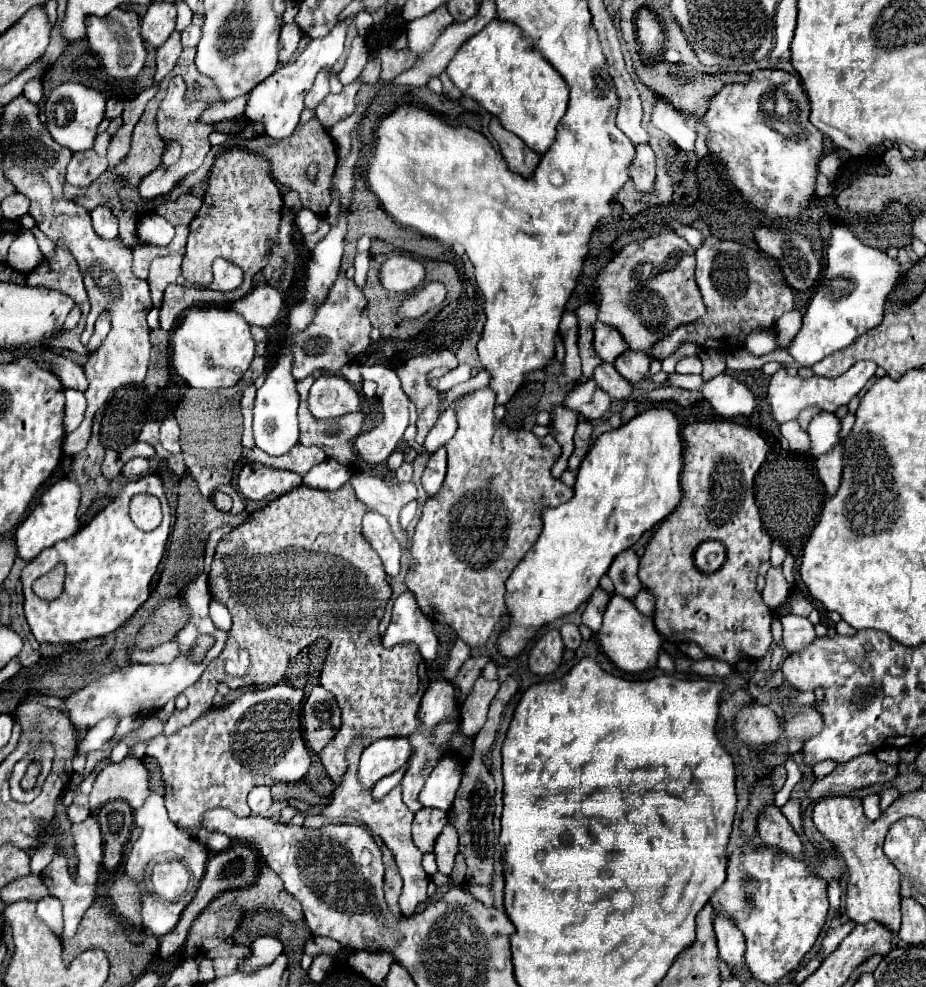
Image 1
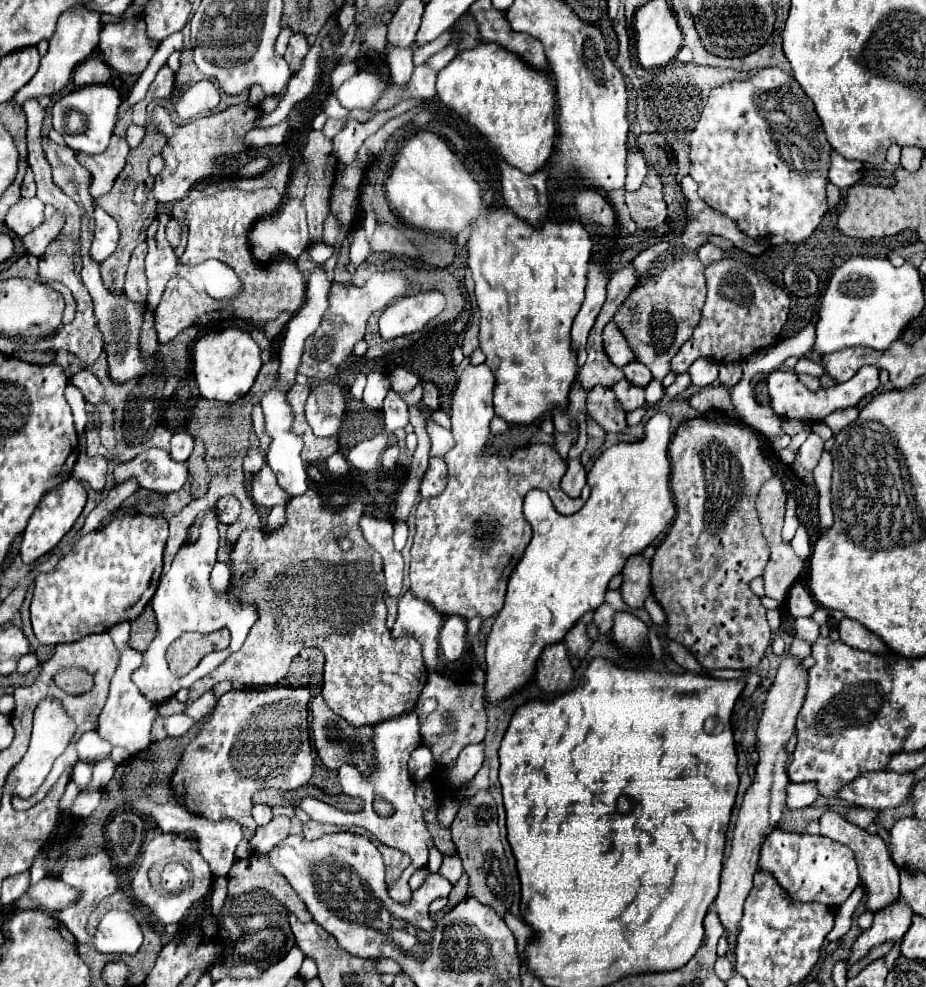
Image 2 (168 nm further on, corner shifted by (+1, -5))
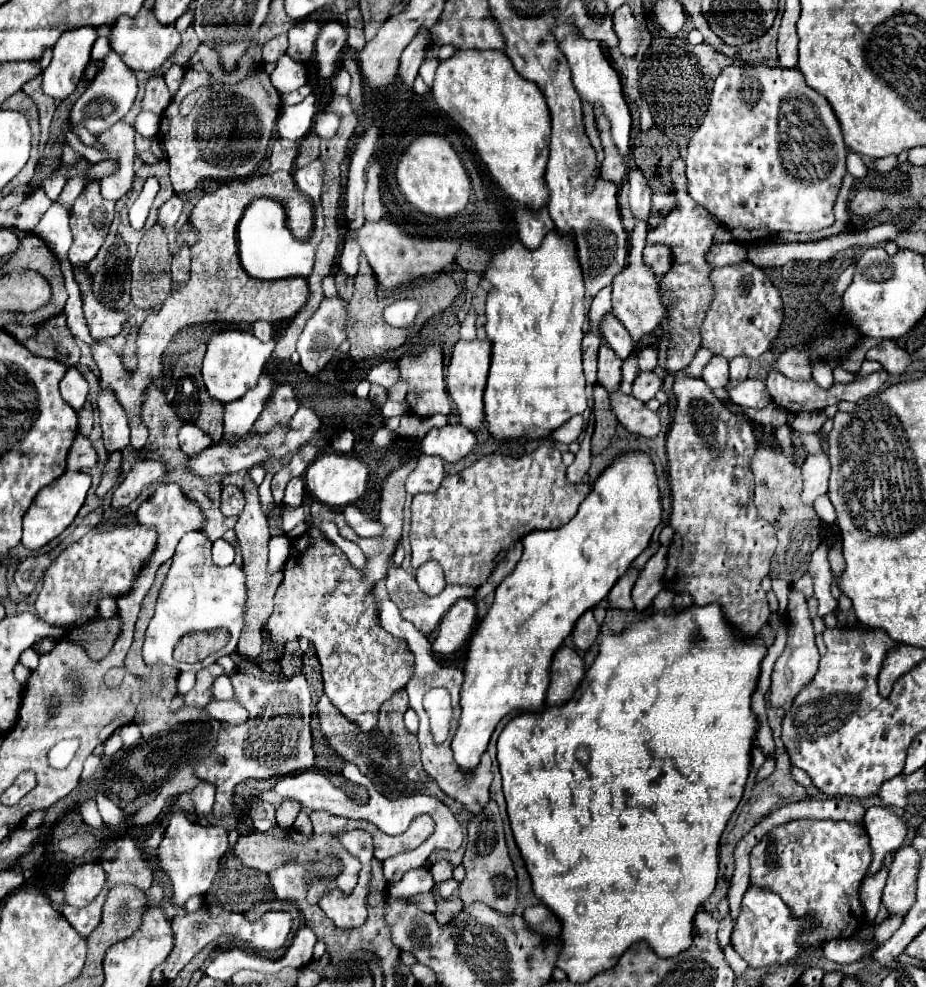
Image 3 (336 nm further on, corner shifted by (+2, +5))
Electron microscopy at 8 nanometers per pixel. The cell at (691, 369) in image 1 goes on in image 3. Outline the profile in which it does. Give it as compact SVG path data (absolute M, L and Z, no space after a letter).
M715 355L709 365L705 367L703 371L703 377L701 377L711 389L719 389L719 387L725 387L727 381L729 381L729 361Z

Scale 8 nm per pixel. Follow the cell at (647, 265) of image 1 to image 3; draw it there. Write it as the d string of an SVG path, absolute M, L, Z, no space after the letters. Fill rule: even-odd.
M677 157L671 163L671 179L673 179L673 187L675 187L675 197L677 203L675 207L665 215L665 219L649 231L647 235L647 243L665 243L671 247L673 251L673 267L667 275L663 275L661 279L661 297L663 303L667 305L667 317L663 321L663 325L667 323L667 327L671 329L671 349L667 355L667 367L673 371L685 369L690 363L691 359L695 357L695 353L701 347L701 325L707 313L707 307L711 305L713 299L713 287L711 287L711 271L713 267L709 267L705 255L713 243L713 233L717 231L719 223L717 219L699 203L695 203L689 195L687 195L687 177L685 177L685 161L681 157ZM663 287L671 289L675 293L675 301L673 305L669 303L669 297L663 293Z

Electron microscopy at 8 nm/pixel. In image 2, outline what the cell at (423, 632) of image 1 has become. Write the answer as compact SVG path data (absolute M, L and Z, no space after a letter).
M406 591L398 601L398 619L392 627L392 637L416 637L424 651L424 663L432 671L438 665L438 633L444 617L436 609Z

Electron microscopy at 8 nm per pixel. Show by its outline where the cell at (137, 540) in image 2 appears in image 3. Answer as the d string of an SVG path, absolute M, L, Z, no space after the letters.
M141 525L115 527L111 531L91 529L81 541L69 545L47 569L43 589L35 603L37 615L51 625L73 627L87 623L95 615L89 611L97 611L101 597L119 597L131 589L135 575L155 549L155 535L155 529Z

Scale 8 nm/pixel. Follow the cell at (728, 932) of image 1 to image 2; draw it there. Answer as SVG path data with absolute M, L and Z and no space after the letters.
M786 657L782 665L778 667L774 685L768 691L766 703L762 717L758 721L758 755L760 761L756 765L756 777L752 785L748 787L742 807L738 811L738 821L734 827L734 837L732 837L732 853L724 863L722 869L722 881L720 881L720 893L714 901L718 917L722 927L726 929L728 935L736 935L740 931L740 917L742 917L742 905L752 889L752 879L754 873L758 871L758 857L760 857L760 847L764 839L776 829L784 805L786 805L786 787L790 783L788 773L786 773L786 763L788 763L788 753L786 753L786 743L794 733L794 721L796 715L804 703L806 695L806 669L802 669L800 661Z

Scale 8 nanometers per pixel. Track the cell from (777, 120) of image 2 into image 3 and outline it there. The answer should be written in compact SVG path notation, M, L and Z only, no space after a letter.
M729 65L725 67L719 77L715 79L715 87L711 91L711 99L709 99L709 107L707 113L703 117L703 123L699 125L699 129L693 133L689 147L687 147L687 193L699 203L703 205L707 211L711 211L711 215L715 215L719 219L719 223L723 227L727 227L733 233L733 239L737 243L751 243L751 241L759 241L759 239L769 239L779 231L791 231L791 233L809 233L809 231L819 231L825 227L831 227L835 223L835 201L839 195L839 187L843 177L847 175L847 147L843 143L843 135L841 135L841 127L839 121L835 119L835 113L831 111L831 105L827 103L827 99L823 99L823 95L819 95L815 89L811 89L805 79L803 73L799 69L781 69L781 67L751 67L751 65Z

